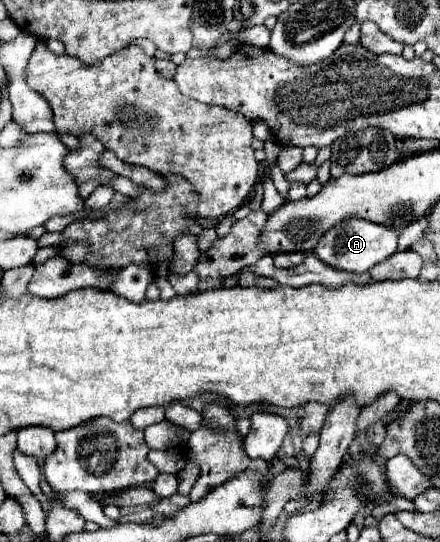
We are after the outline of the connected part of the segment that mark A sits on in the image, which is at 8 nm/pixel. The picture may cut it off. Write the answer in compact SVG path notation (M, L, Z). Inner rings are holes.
M348 219L348 223L340 223L332 227L326 235L322 235L322 239L314 249L314 255L334 269L348 271L348 273L364 273L374 265L378 265L380 261L384 261L386 257L396 253L398 235L400 235L398 229L382 227L364 219Z

